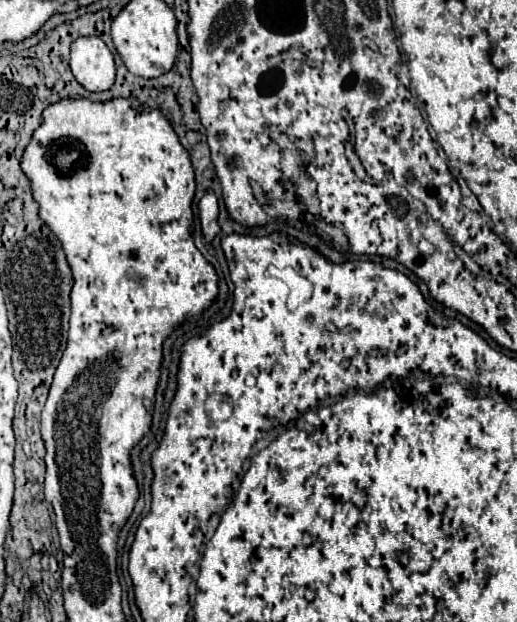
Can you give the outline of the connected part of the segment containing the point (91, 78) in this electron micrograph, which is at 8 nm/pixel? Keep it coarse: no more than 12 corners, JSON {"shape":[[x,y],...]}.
{"shape":[[98,36],[70,46],[70,68],[90,92],[114,84],[116,66]]}

